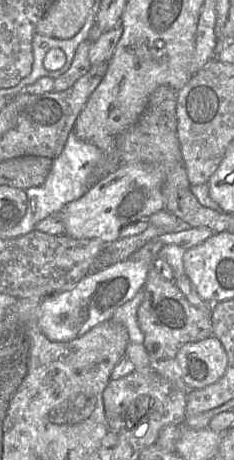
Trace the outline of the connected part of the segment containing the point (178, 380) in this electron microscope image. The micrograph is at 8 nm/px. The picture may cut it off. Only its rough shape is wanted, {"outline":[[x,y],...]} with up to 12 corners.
{"outline":[[151,239],[129,257],[151,264],[137,310],[152,370],[175,388],[176,354],[212,336],[211,311],[191,305],[153,261]]}

